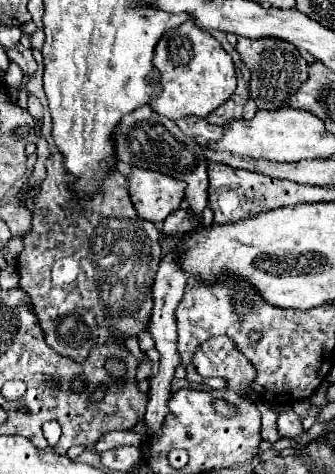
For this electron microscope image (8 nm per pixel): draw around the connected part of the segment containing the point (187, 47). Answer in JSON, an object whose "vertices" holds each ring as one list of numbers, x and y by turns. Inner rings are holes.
{"vertices":[[192,20,168,30,156,44,152,58,154,68,160,72,160,92,152,96,150,106,154,112,178,120,184,116,206,118,222,106,236,90,236,72,230,54,226,54,218,40,200,30]]}

